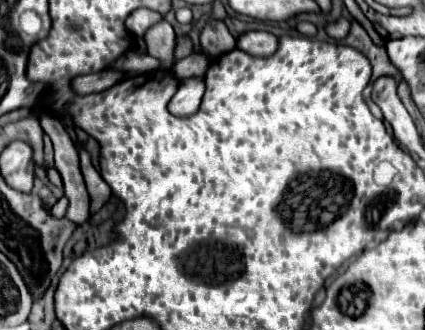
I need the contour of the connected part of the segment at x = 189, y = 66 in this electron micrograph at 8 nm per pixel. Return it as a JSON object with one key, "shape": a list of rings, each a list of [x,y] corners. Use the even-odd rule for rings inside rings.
{"shape":[[[192,53],[184,59],[178,59],[174,65],[174,75],[178,73],[178,79],[188,79],[188,77],[204,77],[208,67],[208,59],[202,53]]]}

